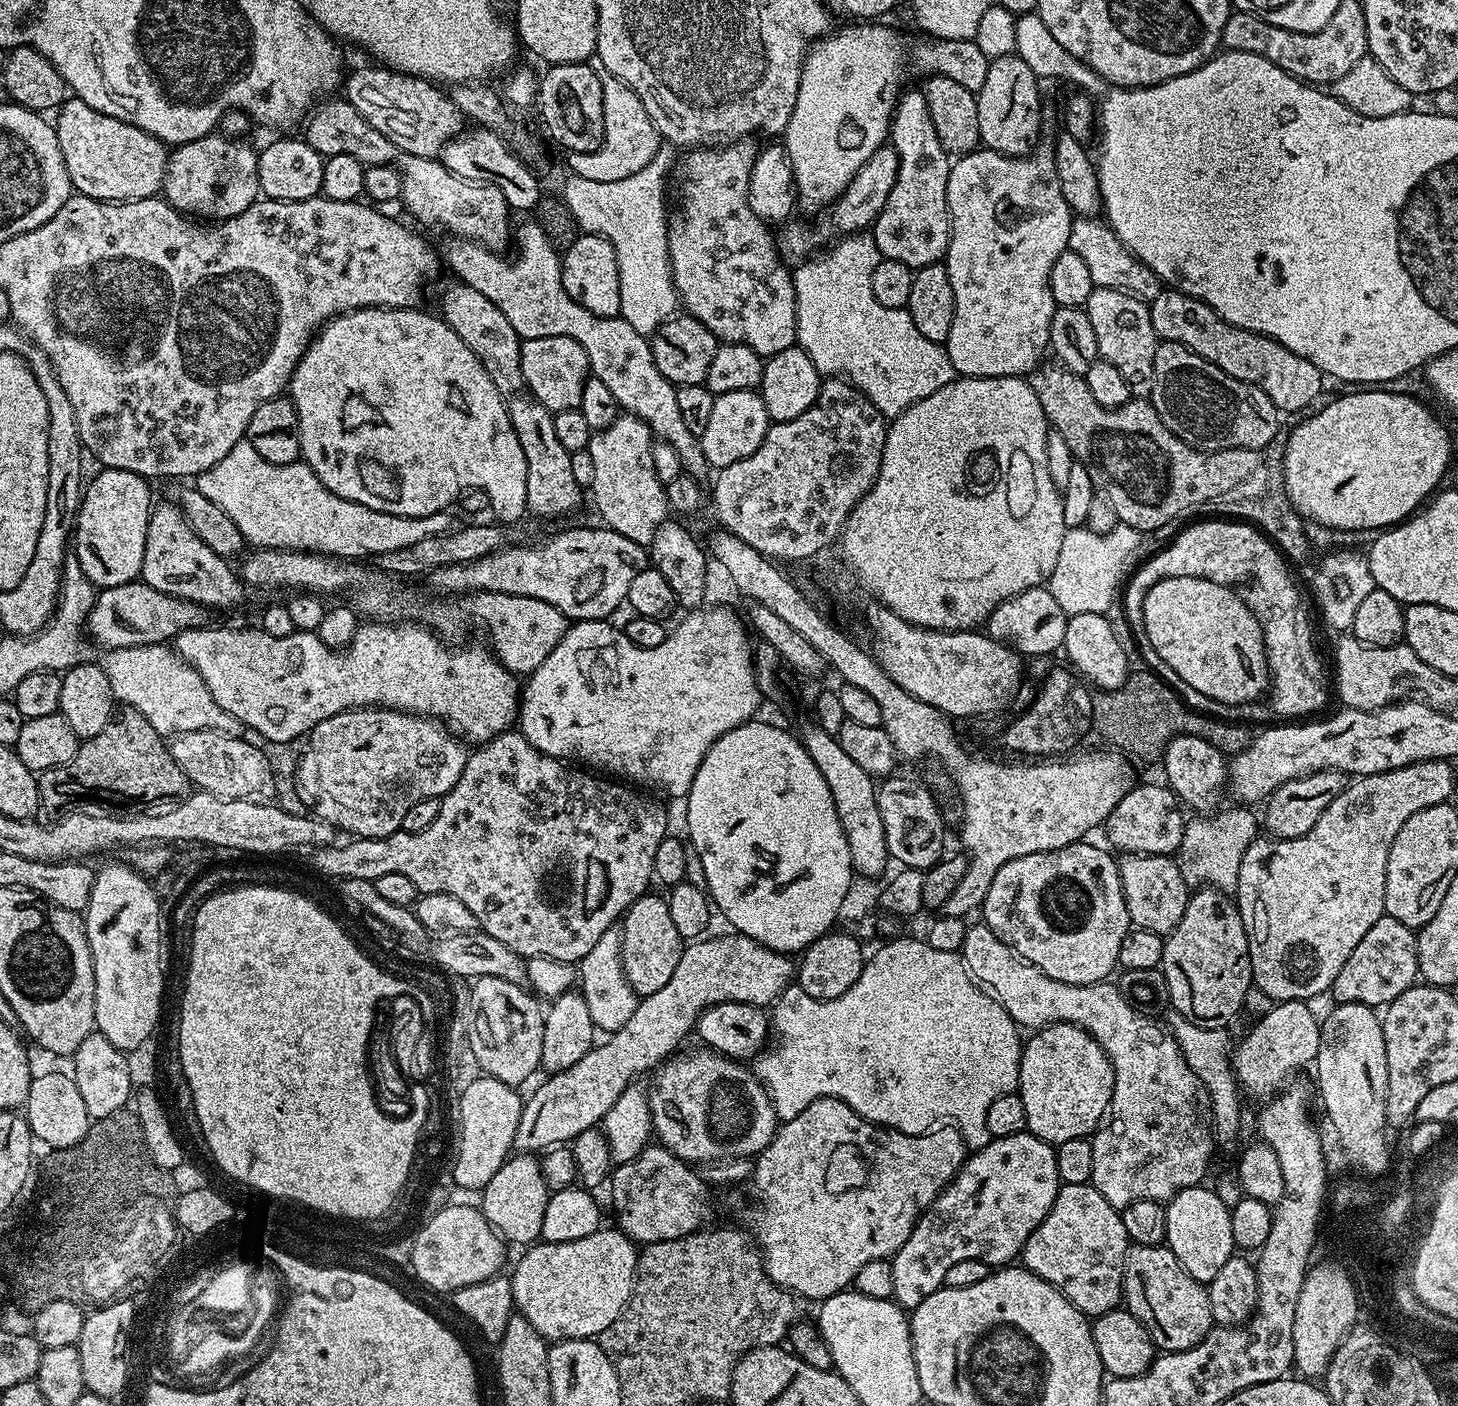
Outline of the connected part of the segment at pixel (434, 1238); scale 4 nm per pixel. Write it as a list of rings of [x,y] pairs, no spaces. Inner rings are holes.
[[[449,1203],[447,1207],[434,1214],[432,1224],[424,1227],[424,1233],[418,1234],[416,1243],[416,1267],[413,1270],[415,1279],[421,1280],[428,1288],[433,1288],[436,1292],[451,1294],[460,1288],[474,1286],[474,1282],[486,1282],[486,1278],[497,1275],[504,1264],[505,1241],[499,1232],[492,1227],[492,1224],[480,1211],[479,1207],[468,1204]]]

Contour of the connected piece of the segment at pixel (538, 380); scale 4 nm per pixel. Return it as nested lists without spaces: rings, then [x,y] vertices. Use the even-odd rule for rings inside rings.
[[[547,336],[546,338],[530,338],[520,346],[522,354],[522,378],[526,378],[526,386],[553,414],[562,410],[579,408],[582,402],[582,390],[590,375],[586,350],[574,342],[574,338]]]

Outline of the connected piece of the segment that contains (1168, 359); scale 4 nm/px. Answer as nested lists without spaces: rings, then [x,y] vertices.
[[[1160,340],[1156,345],[1150,402],[1154,410],[1158,410],[1158,418],[1162,418],[1166,430],[1182,438],[1182,442],[1186,442],[1190,447],[1203,452],[1217,452],[1231,448],[1264,450],[1276,436],[1278,410],[1259,384],[1247,384],[1238,378],[1230,378],[1226,370],[1214,366],[1209,360],[1194,354],[1194,350],[1178,342]]]

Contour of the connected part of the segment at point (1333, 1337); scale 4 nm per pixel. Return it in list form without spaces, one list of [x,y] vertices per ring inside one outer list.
[[[1313,1263],[1304,1275],[1302,1290],[1298,1294],[1298,1307],[1294,1310],[1292,1363],[1295,1371],[1300,1371],[1297,1373],[1304,1378],[1323,1377],[1330,1366],[1330,1358],[1334,1358],[1338,1346],[1357,1323],[1356,1315],[1362,1312],[1356,1285],[1347,1267],[1339,1266]]]

